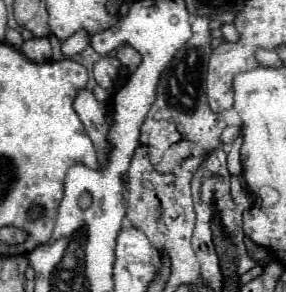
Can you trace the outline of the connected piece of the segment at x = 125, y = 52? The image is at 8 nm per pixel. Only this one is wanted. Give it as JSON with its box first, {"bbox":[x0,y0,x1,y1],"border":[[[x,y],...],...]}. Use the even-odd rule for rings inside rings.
{"bbox":[117,45,141,69],"border":[[[123,45],[123,47],[117,51],[117,59],[119,59],[123,65],[131,67],[131,69],[139,67],[139,63],[141,63],[141,55],[139,55],[131,45]]]}

